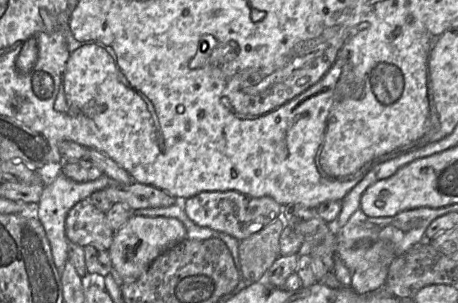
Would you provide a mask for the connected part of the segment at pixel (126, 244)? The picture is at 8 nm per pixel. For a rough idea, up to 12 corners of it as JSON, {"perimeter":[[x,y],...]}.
{"perimeter":[[131,215],[108,249],[121,282],[185,239],[176,218]]}

